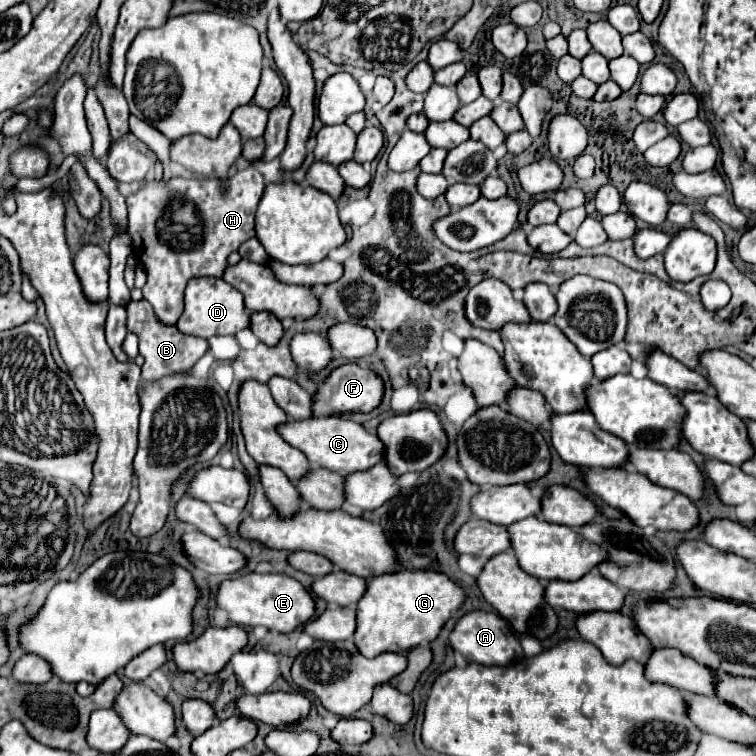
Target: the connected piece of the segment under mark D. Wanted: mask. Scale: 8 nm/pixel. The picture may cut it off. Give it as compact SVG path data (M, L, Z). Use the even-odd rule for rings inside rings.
M193 278L189 280L185 288L185 304L183 304L183 314L177 320L179 332L193 334L199 338L211 338L217 334L229 334L233 336L241 328L249 326L249 316L245 312L243 296L231 286L225 284L225 280L215 280L215 278Z

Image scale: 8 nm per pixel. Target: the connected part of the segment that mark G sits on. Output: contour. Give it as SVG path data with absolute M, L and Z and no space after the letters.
M395 570L367 580L365 594L355 606L357 630L353 642L363 656L375 658L381 652L407 652L413 646L429 644L443 624L461 606L465 592L445 574L433 570Z

